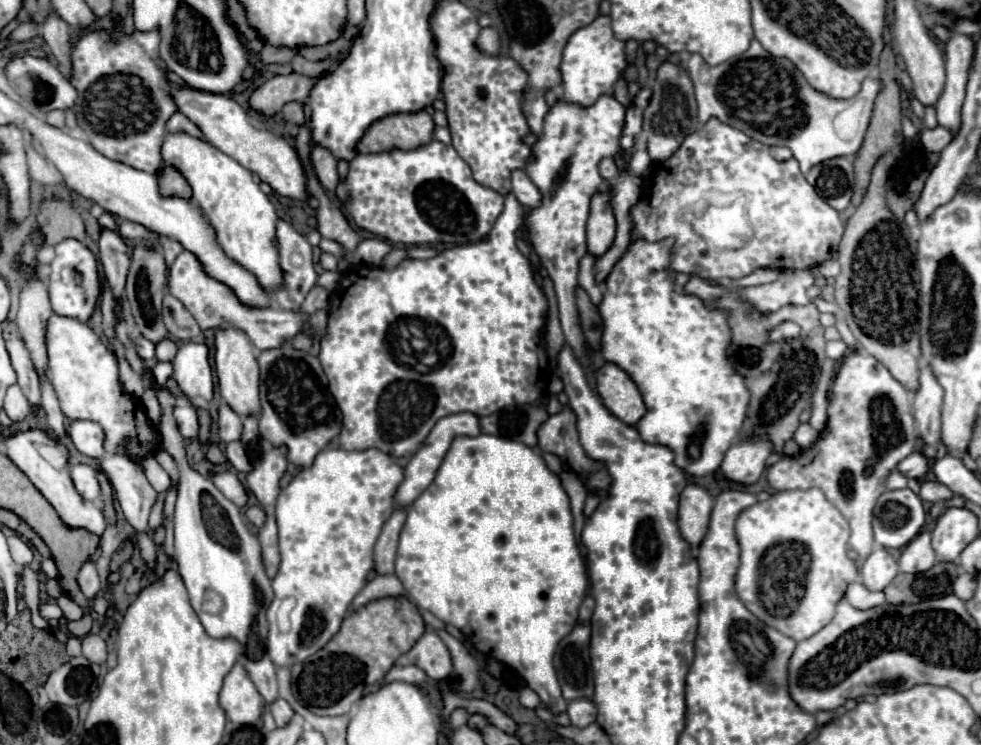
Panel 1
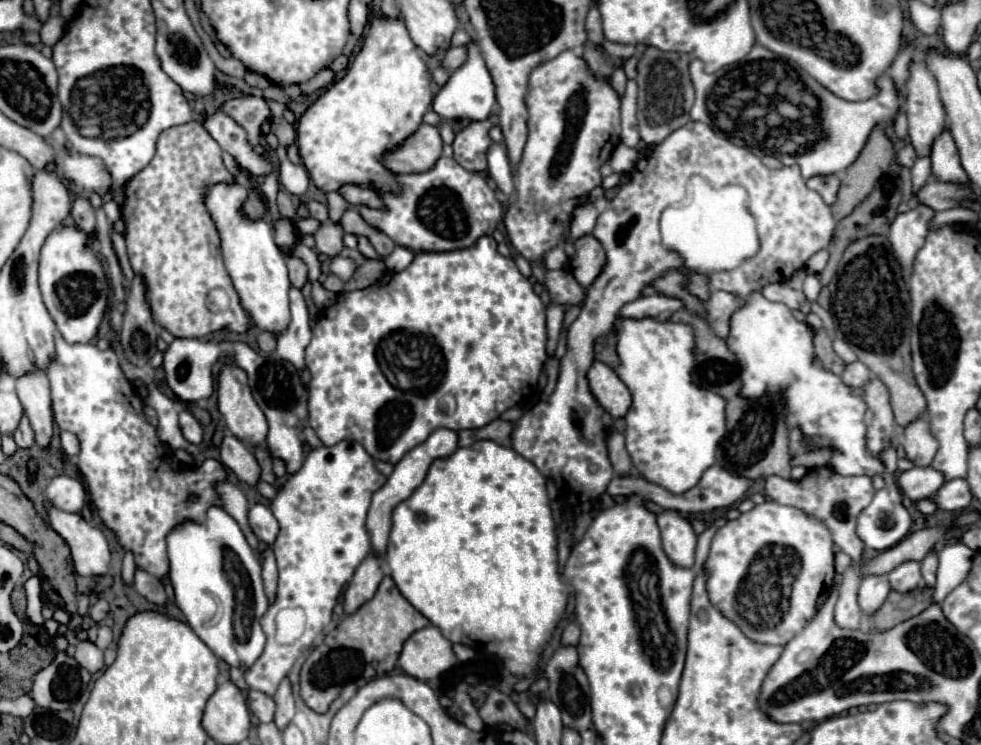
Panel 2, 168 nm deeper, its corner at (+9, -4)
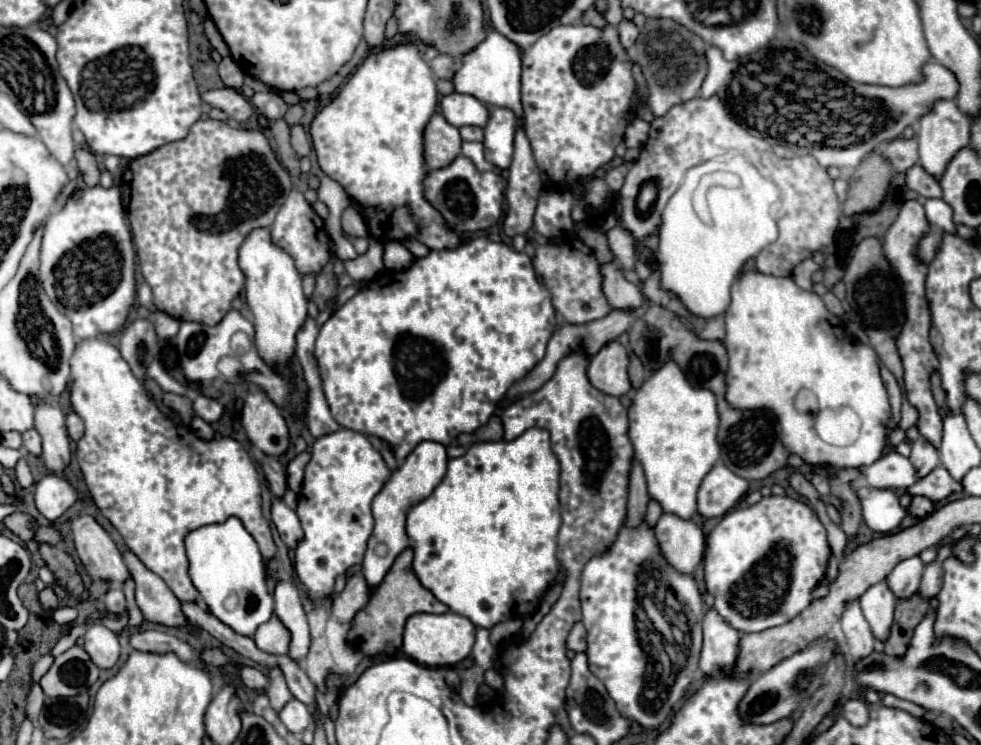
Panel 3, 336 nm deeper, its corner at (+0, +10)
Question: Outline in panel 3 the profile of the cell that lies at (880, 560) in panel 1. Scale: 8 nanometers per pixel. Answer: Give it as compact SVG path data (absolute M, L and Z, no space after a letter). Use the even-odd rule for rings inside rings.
M880 581L872 585L862 597L860 597L860 607L866 617L866 621L872 627L874 637L886 639L890 635L890 625L892 625L892 615L896 607L896 597L886 585L886 581Z

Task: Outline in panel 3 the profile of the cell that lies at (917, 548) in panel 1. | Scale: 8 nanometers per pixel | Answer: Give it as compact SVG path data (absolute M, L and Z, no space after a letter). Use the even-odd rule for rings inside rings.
M918 555L900 561L892 573L886 577L892 593L900 599L910 597L918 591L920 587L920 579L922 579L922 571L924 571L924 563Z

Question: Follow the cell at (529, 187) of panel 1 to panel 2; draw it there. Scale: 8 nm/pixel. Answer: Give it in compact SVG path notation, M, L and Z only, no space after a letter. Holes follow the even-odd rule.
M493 143L489 147L489 151L487 151L487 171L505 195L511 195L515 191L515 177L513 177L511 163L507 159L507 149L503 147L503 143Z

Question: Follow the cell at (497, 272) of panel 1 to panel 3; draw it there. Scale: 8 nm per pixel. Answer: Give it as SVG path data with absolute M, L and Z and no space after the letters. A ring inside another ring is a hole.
M472 237L472 239L464 239L464 241L462 241L458 247L454 247L454 249L442 249L442 251L434 251L434 249L432 249L426 257L416 259L416 261L414 261L408 269L404 269L404 271L388 271L388 269L386 269L386 273L382 273L382 275L376 277L374 281L370 281L366 287L362 287L362 291L358 291L352 299L348 299L344 305L340 305L340 307L330 315L330 319L320 327L320 335L318 335L318 339L316 339L314 355L316 355L316 359L318 359L322 389L324 389L328 407L330 407L330 411L332 411L332 417L334 417L342 427L346 427L346 429L352 429L352 431L358 431L358 433L364 433L364 435L374 435L374 437L384 439L384 441L392 447L396 459L404 459L420 441L426 441L426 439L428 439L428 441L440 441L440 443L444 443L444 445L450 445L460 433L472 433L472 431L476 431L478 427L486 425L486 421L488 421L488 419L492 417L492 413L494 413L494 405L498 405L498 401L508 393L508 389L510 389L516 381L522 381L522 379L530 373L530 369L534 369L534 365L538 365L538 363L542 361L542 357L544 357L544 353L546 353L546 343L548 343L548 339L550 339L552 333L554 333L554 321L558 323L558 317L554 319L554 307L552 307L552 301L550 301L550 293L548 293L546 285L540 283L540 281L536 279L536 271L534 271L532 259L530 259L524 251L516 251L514 247L510 247L510 245L506 245L506 243L494 243L494 241L490 241L488 237Z

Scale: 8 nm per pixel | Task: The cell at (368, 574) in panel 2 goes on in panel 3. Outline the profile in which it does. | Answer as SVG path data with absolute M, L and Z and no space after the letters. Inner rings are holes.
M352 575L346 581L344 591L332 601L332 615L342 621L342 623L350 623L354 619L354 615L368 603L370 599L370 585L366 583L364 575Z

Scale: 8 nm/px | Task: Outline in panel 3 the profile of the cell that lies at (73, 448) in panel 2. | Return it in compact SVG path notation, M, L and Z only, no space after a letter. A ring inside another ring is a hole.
M70 413L70 415L66 417L66 427L68 427L68 435L70 435L74 441L78 441L78 439L84 435L84 423L82 423L82 419L80 419L76 413Z

